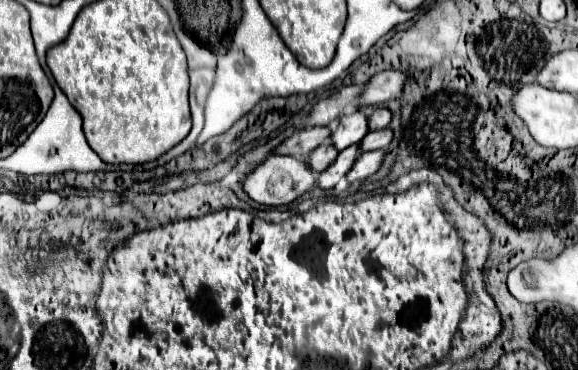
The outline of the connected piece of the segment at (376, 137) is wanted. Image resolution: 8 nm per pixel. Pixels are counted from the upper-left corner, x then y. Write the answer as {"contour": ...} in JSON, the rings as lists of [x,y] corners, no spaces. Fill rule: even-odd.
{"contour":[[[385,128],[385,130],[379,130],[379,132],[369,132],[363,140],[361,140],[361,150],[367,152],[367,150],[377,150],[377,148],[387,148],[393,140],[393,130],[391,128]]]}

